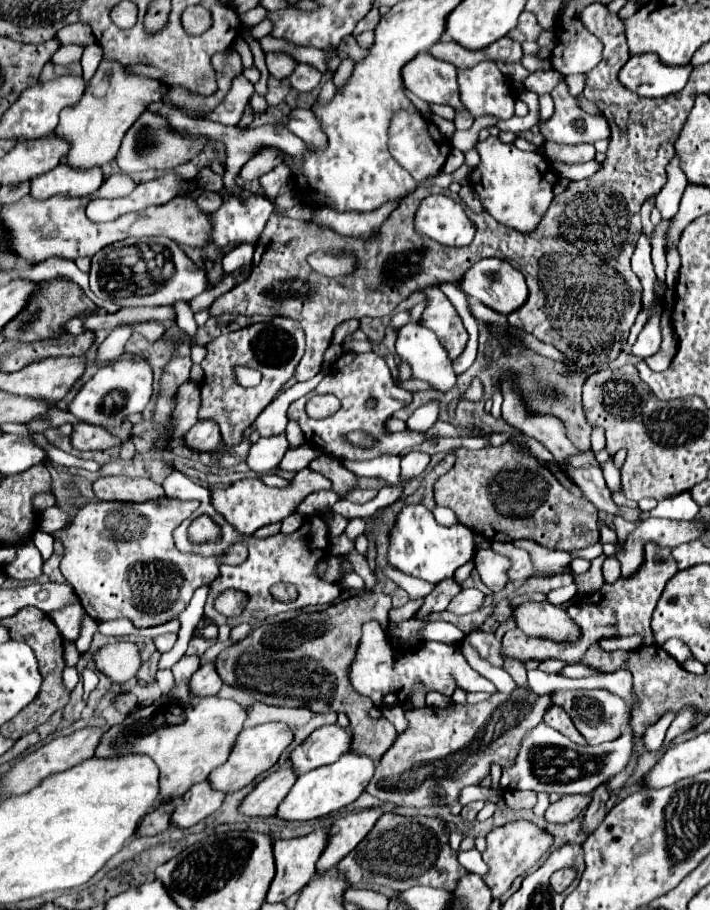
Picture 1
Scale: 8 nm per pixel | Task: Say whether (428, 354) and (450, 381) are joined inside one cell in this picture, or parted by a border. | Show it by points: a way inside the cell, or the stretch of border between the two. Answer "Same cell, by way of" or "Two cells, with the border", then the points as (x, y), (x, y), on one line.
Same cell, by way of (437, 368)

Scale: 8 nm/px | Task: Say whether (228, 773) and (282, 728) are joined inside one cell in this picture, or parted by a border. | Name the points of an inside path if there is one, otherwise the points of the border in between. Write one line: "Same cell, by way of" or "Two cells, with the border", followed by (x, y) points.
Same cell, by way of (260, 755)

